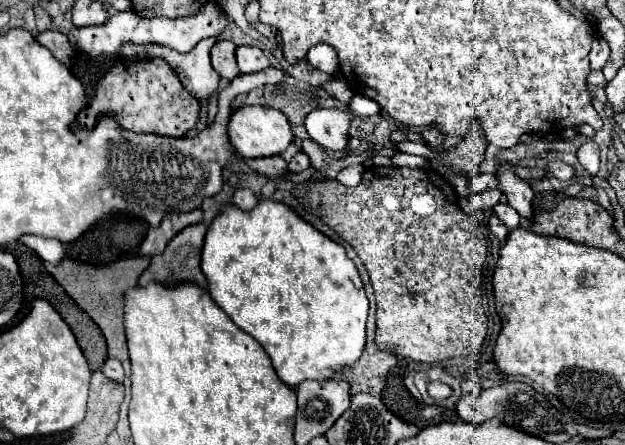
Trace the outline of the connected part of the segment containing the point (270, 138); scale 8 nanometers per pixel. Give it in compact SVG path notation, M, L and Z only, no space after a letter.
M244 106L230 114L228 120L228 138L232 148L244 156L244 158L264 158L274 156L286 150L286 146L292 142L294 134L290 130L290 124L286 116L280 110L274 110L270 106Z

